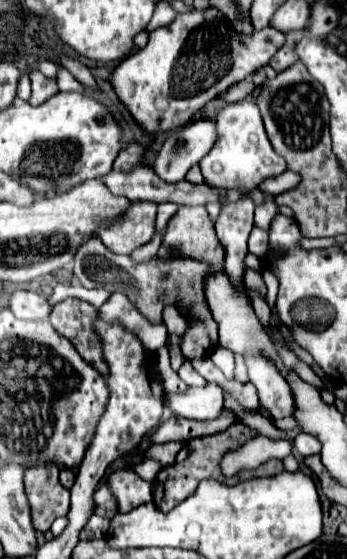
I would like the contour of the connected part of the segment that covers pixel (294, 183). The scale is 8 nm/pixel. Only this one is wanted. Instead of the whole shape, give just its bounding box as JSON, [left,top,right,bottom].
[261,170,301,196]

